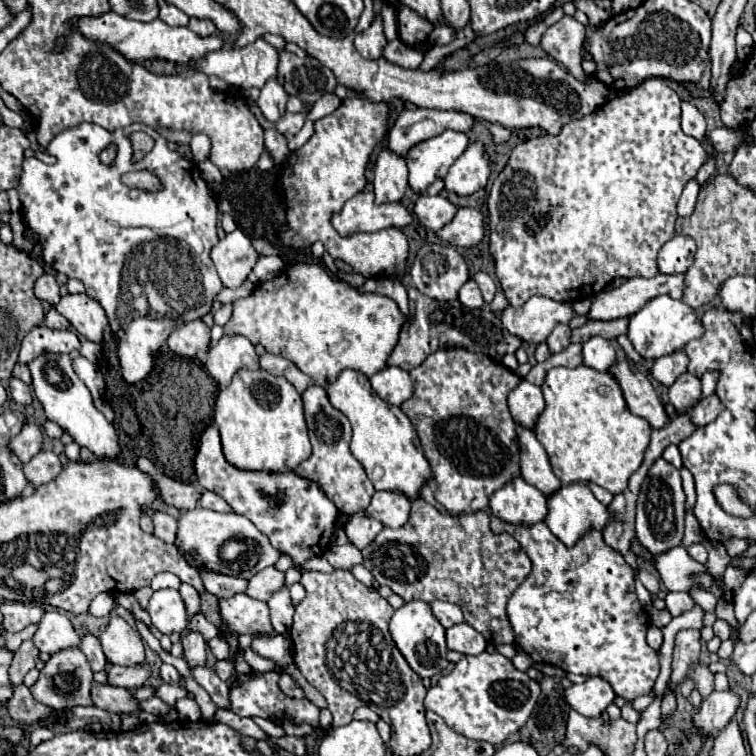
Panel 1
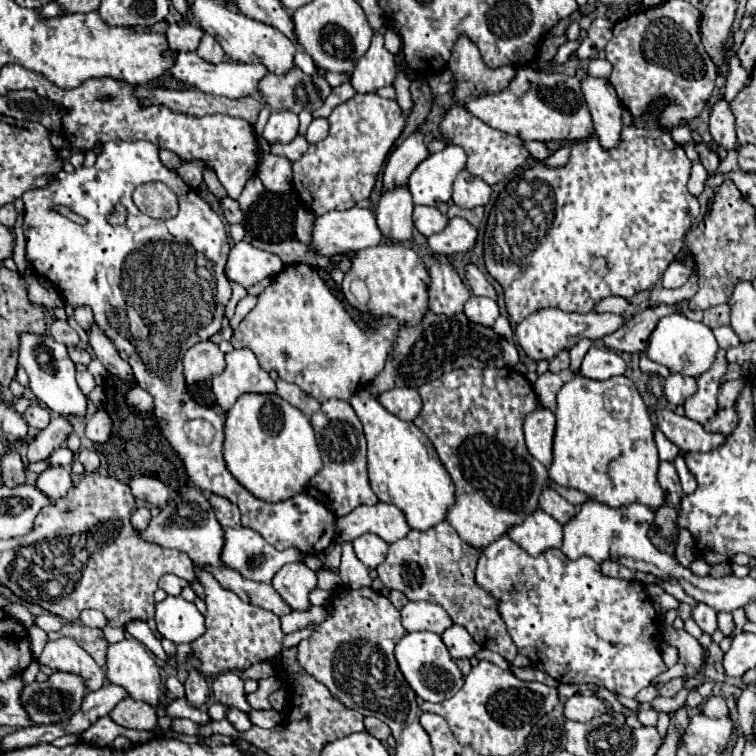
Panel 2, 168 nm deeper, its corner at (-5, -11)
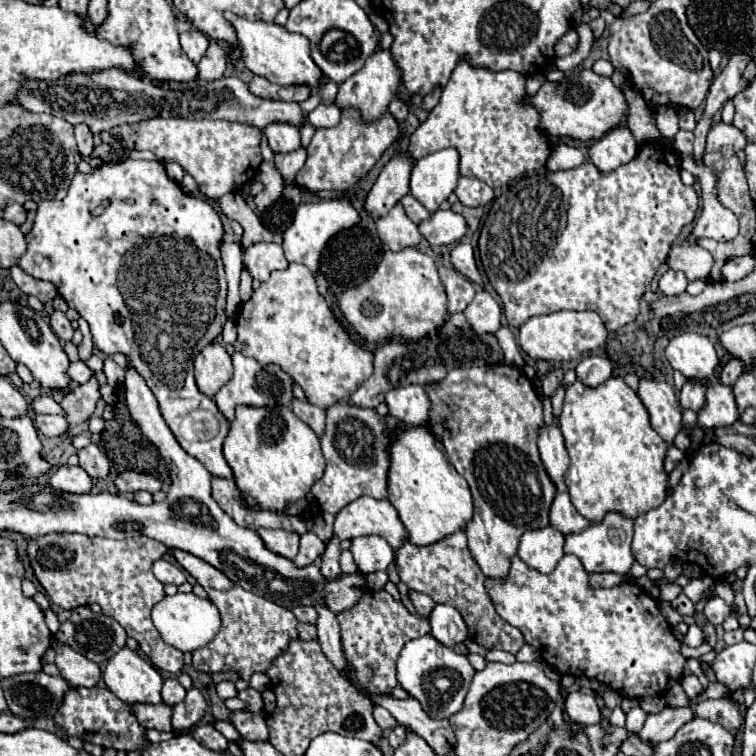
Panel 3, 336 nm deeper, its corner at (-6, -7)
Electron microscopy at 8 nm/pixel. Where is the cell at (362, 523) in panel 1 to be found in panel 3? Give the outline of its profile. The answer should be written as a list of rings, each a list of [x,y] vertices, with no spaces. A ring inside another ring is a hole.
[[[380,536],[354,538],[350,552],[354,554],[354,562],[362,574],[386,570],[394,558],[390,544]]]

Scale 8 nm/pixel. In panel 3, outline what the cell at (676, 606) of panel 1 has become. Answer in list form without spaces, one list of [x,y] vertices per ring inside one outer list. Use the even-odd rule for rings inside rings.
[[[714,596],[714,598],[706,604],[706,608],[704,608],[704,614],[706,614],[708,622],[714,624],[714,626],[716,626],[716,624],[722,624],[730,612],[738,612],[738,608],[730,608],[730,606],[728,606],[722,598],[718,598],[718,596]]]

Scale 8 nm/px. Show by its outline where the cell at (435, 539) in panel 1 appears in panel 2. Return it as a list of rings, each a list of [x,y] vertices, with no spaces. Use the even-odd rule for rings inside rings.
[[[439,522],[425,532],[411,530],[405,538],[389,544],[387,558],[377,566],[377,574],[387,590],[399,590],[407,600],[441,604],[457,624],[467,628],[479,646],[501,654],[507,662],[513,662],[517,648],[507,632],[503,616],[499,616],[499,600],[475,582],[479,554],[481,552],[463,542],[447,522]]]

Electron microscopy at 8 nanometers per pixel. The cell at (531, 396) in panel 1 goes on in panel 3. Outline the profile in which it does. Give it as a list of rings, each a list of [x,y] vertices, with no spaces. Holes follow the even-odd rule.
[[[556,424],[550,428],[542,426],[540,438],[538,438],[538,448],[540,448],[542,464],[548,472],[548,476],[552,476],[556,490],[566,492],[568,488],[564,484],[564,474],[568,470],[568,452],[564,448],[564,436]]]

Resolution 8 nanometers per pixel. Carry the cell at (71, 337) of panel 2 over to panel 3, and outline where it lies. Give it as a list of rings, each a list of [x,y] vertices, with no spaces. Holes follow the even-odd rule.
[[[54,310],[52,314],[50,314],[50,328],[54,330],[54,334],[62,340],[62,342],[66,342],[66,340],[72,340],[72,334],[74,334],[74,330],[72,330],[72,326],[70,326],[70,320],[66,318],[66,314],[64,312],[60,312],[60,310]]]

